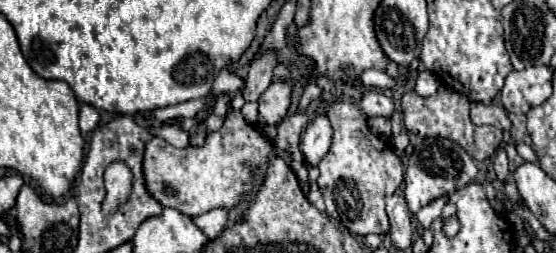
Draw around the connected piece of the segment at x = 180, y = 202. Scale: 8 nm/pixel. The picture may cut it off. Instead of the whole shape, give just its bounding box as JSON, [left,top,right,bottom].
[142,112,274,216]

